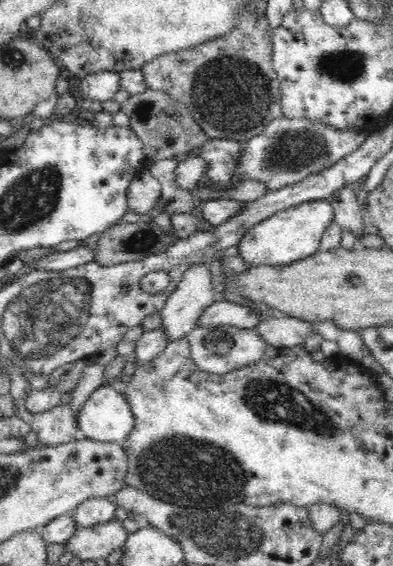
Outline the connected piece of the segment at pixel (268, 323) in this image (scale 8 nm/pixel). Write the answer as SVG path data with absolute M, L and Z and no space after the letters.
M291 316L283 319L265 317L255 328L266 343L275 348L301 345L316 333L310 321Z

